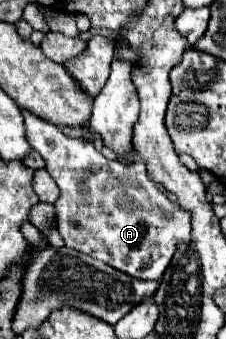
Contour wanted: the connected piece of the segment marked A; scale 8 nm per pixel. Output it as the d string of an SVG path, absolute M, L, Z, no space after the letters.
M23 111L27 139L33 149L45 159L49 175L55 179L61 195L55 201L57 213L57 229L69 249L81 251L99 259L127 275L137 279L161 279L171 257L175 255L181 243L191 243L191 215L179 203L169 201L167 195L159 189L155 181L147 175L147 165L143 161L137 163L121 163L117 159L103 157L101 151L93 147L87 139L73 139L61 133L59 127L51 123L41 123L41 119L33 119L29 111Z

